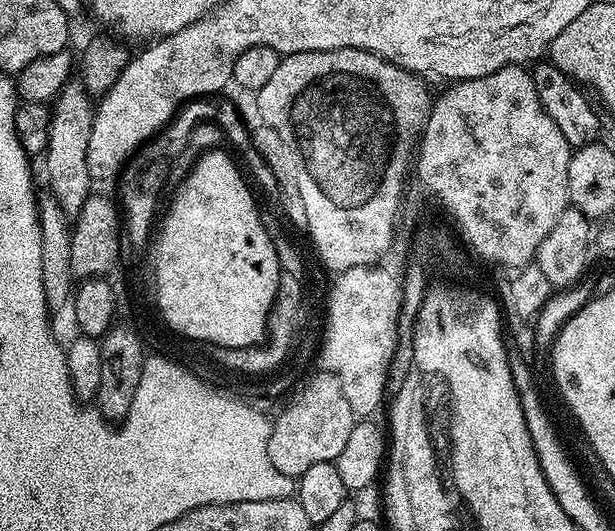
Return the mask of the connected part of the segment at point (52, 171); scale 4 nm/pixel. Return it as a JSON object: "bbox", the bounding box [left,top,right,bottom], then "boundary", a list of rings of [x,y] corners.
{"bbox":[45,82,94,214],"boundary":[[[68,82],[53,101],[49,142],[45,153],[47,184],[51,187],[48,188],[50,195],[55,197],[55,201],[61,206],[64,214],[77,214],[93,192],[87,151],[94,117],[93,97],[82,83]]]}

